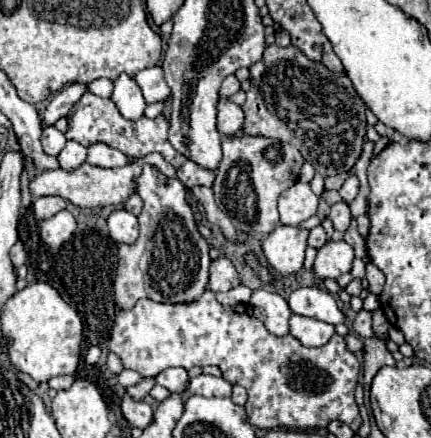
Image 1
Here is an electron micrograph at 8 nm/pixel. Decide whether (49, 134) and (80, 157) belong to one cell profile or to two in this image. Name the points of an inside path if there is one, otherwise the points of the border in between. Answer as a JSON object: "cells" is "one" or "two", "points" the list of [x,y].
{"cells":"two","points":[[57,157],[58,154],[60,154],[60,152],[64,149],[67,140]]}

